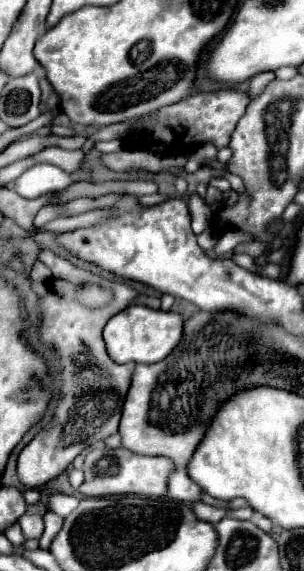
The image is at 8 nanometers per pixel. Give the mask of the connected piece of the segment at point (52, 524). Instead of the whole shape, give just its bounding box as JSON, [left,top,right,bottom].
[40,511,64,549]

